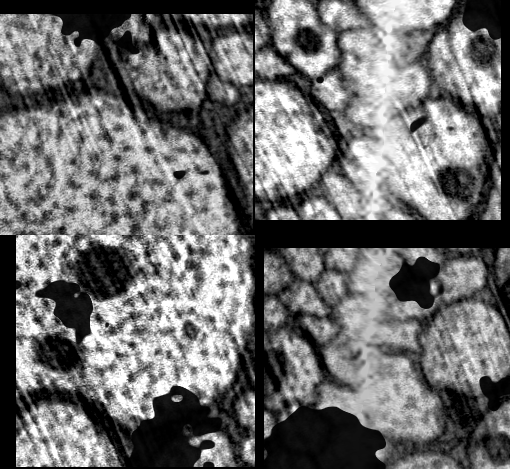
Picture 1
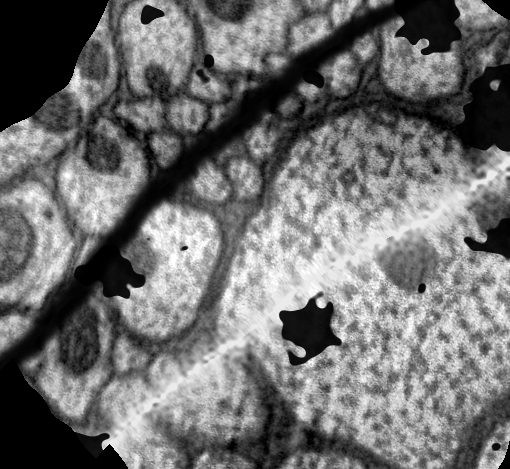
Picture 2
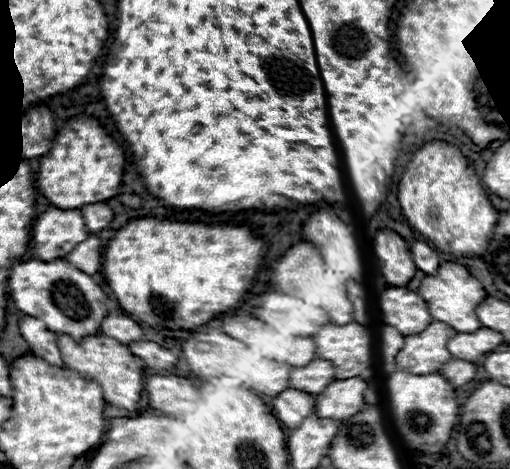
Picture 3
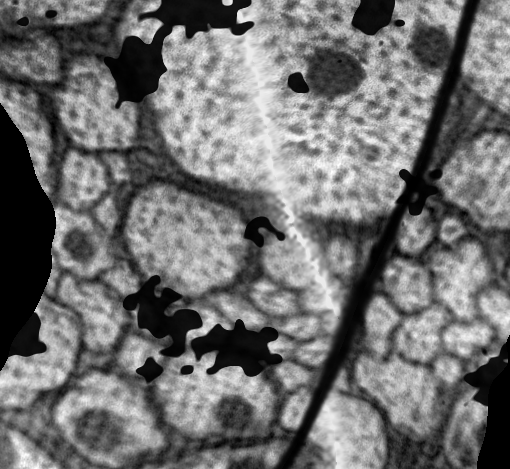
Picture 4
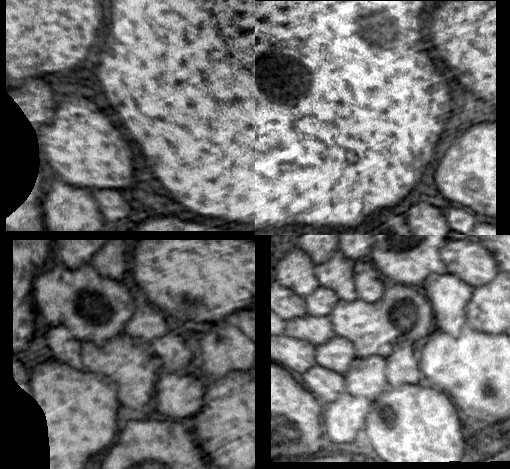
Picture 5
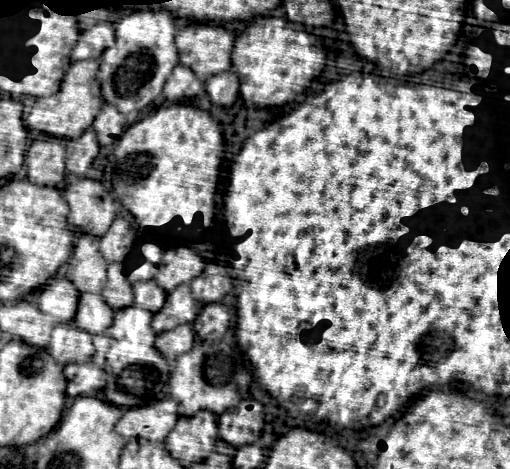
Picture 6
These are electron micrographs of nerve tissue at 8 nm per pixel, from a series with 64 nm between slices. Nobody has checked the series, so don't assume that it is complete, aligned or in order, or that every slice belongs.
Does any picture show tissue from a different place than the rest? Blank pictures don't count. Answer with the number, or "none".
none

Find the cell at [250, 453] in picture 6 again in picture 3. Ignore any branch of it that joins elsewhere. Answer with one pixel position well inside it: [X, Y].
[425, 259]

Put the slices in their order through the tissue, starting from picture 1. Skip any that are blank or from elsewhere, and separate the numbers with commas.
1, 4, 5, 3, 6, 2

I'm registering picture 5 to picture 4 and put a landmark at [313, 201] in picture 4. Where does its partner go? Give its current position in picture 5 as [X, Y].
[308, 211]

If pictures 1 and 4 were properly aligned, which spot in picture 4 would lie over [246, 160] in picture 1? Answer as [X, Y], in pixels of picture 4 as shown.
[182, 203]

